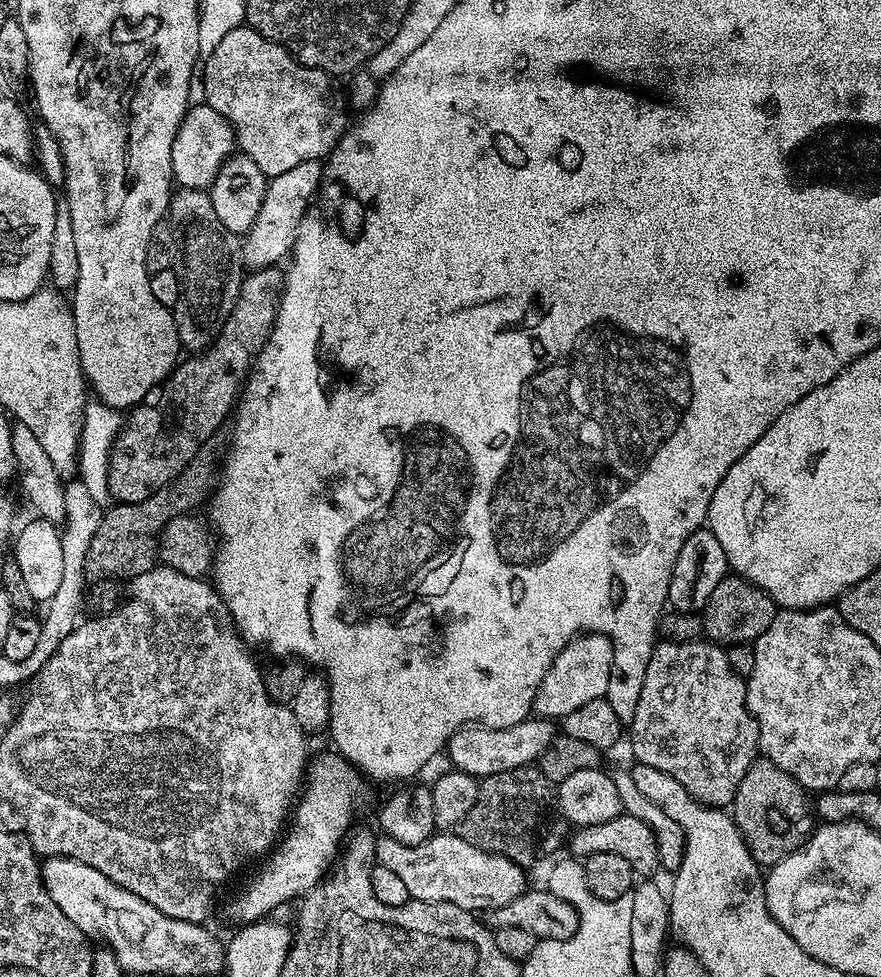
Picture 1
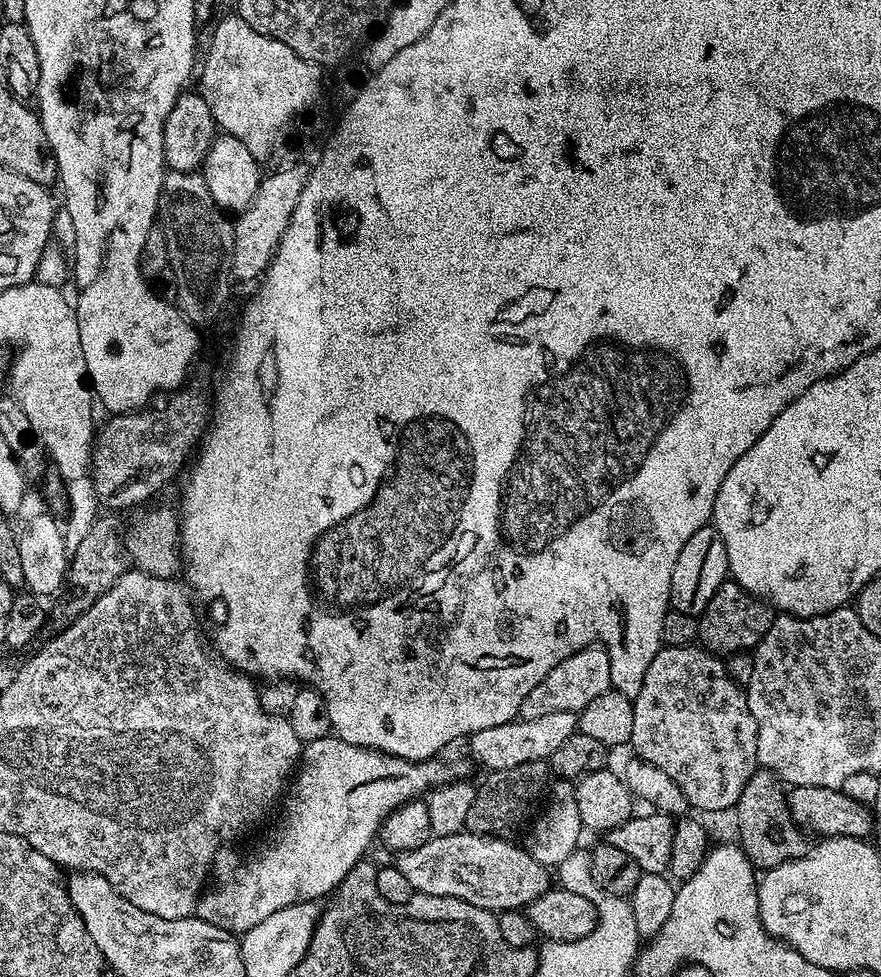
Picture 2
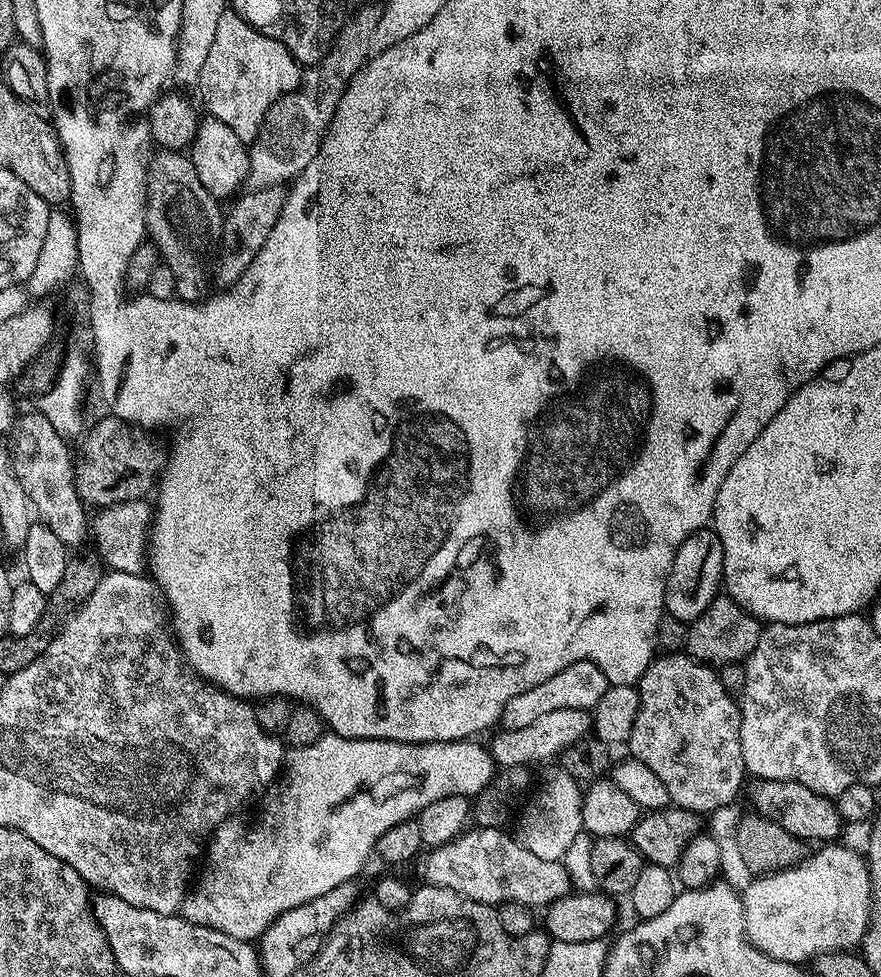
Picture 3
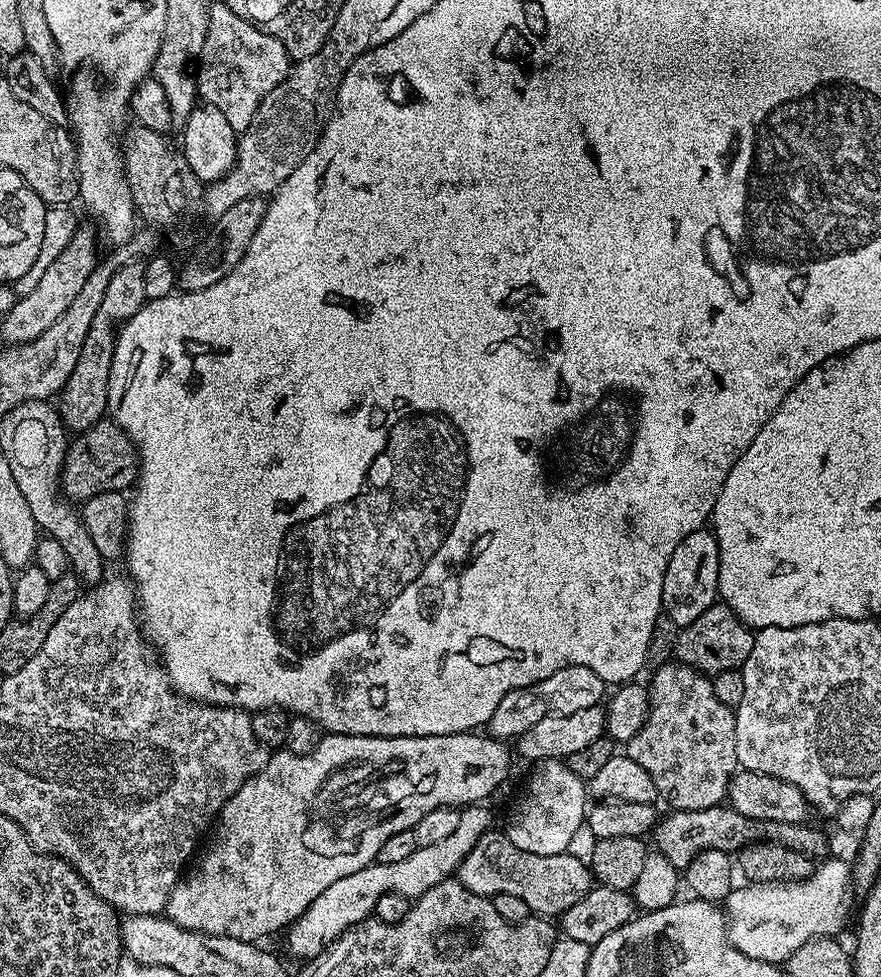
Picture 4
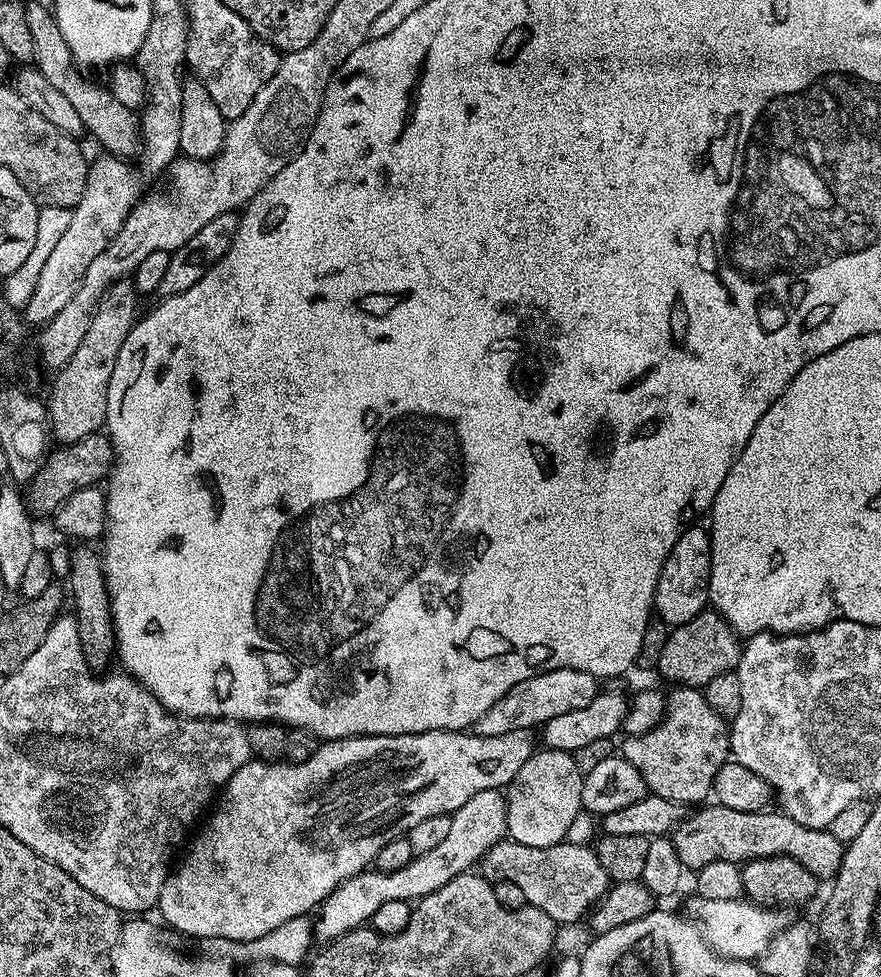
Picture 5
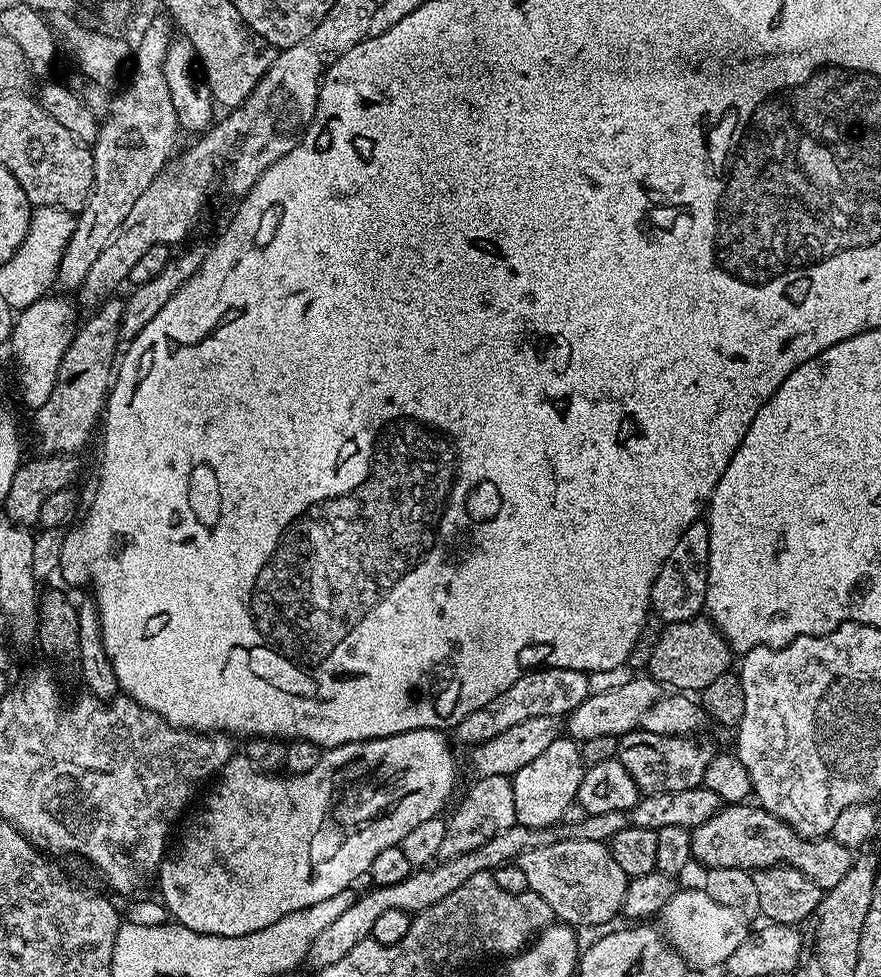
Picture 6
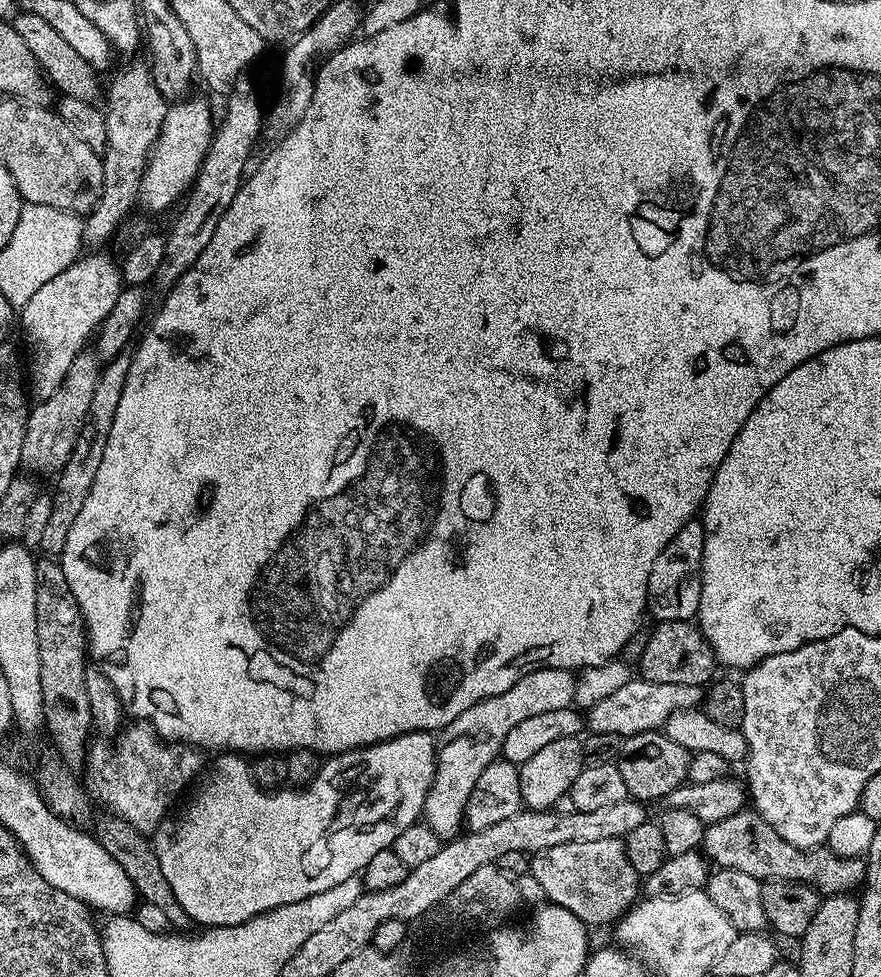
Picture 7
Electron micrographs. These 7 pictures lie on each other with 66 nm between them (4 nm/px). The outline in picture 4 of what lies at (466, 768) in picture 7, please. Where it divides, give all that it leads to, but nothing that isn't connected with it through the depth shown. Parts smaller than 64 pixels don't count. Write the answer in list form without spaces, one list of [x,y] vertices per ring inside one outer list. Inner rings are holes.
[[[581,664],[563,668],[550,674],[550,678],[542,682],[510,690],[510,694],[506,694],[502,702],[498,702],[498,710],[494,710],[494,714],[488,719],[486,732],[487,735],[497,738],[521,736],[526,734],[526,730],[530,730],[530,726],[542,722],[542,718],[554,714],[574,714],[574,710],[586,710],[586,706],[600,704],[605,696],[605,682],[598,678],[598,674],[594,674],[594,670]]]

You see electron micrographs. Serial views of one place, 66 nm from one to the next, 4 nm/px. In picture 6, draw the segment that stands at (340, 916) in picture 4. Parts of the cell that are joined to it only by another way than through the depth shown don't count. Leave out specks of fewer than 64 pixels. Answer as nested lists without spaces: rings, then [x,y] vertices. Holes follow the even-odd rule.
[[[480,776],[469,786],[468,793],[461,798],[460,805],[452,812],[452,817],[447,817],[446,838],[442,842],[439,859],[453,860],[455,856],[472,852],[475,848],[490,842],[490,838],[494,838],[499,832],[505,832],[515,824],[514,790],[511,779],[506,776]]]

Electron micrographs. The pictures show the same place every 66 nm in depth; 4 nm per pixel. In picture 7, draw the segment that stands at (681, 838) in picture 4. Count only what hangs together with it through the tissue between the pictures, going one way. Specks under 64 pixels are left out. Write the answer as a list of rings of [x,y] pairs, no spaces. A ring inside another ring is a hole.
[[[741,810],[714,822],[703,829],[702,852],[716,868],[733,868],[750,874],[750,878],[761,882],[789,880],[799,884],[809,884],[821,897],[851,893],[865,883],[864,860],[861,857],[842,858],[835,856],[829,848],[795,848],[786,842],[754,810]],[[857,887],[857,888],[856,888]],[[856,888],[856,889],[852,889]]]

